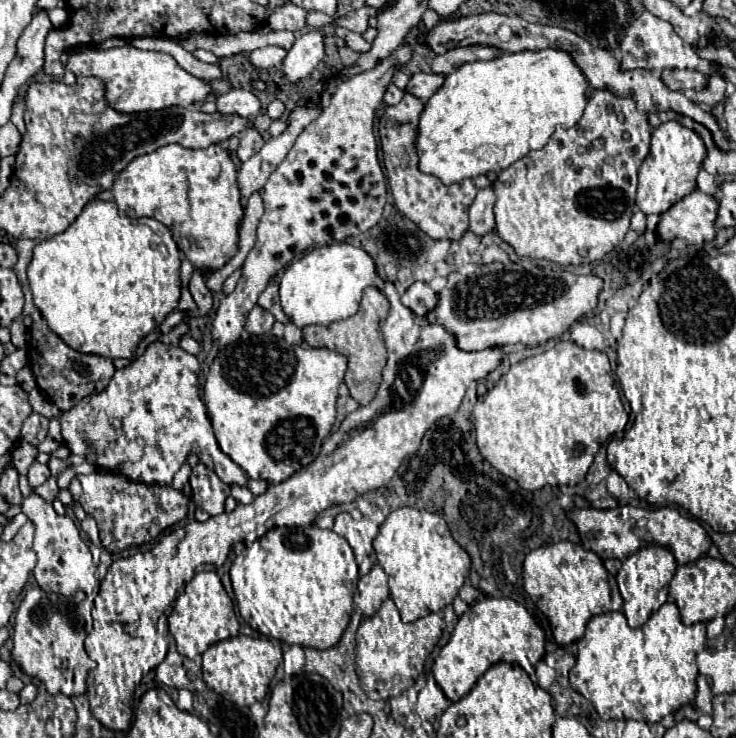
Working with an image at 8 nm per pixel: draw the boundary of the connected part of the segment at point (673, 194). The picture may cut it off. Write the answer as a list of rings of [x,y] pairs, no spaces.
[[[671,120],[653,130],[651,150],[639,168],[639,186],[637,186],[637,206],[641,212],[649,214],[665,214],[673,204],[681,198],[689,196],[697,184],[697,172],[705,160],[705,144],[703,140],[689,128]]]

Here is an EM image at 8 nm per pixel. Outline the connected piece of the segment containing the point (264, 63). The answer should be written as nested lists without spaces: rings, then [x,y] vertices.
[[[277,46],[257,48],[257,50],[253,50],[253,52],[247,54],[247,60],[249,60],[255,68],[261,68],[261,70],[281,66],[283,58],[285,58],[285,50],[283,50],[283,48],[277,48]]]

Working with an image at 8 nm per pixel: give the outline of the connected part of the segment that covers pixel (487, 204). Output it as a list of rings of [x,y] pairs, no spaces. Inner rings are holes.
[[[491,188],[477,192],[473,204],[469,206],[469,230],[475,236],[485,236],[495,228],[493,204],[495,204],[495,194]]]

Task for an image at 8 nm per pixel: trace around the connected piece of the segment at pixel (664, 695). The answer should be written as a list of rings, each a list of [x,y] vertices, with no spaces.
[[[665,602],[641,628],[629,628],[623,612],[607,612],[587,622],[585,636],[577,642],[577,664],[569,672],[571,686],[583,694],[603,720],[643,720],[661,722],[667,714],[689,704],[697,696],[696,656],[705,649],[705,624],[685,626],[675,602]]]

